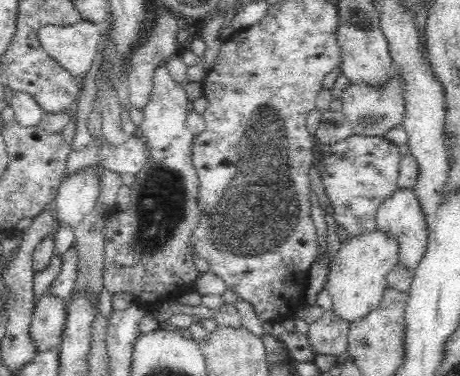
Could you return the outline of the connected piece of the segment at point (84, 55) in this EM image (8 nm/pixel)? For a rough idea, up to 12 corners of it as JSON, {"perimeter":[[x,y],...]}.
{"perimeter":[[85,17],[45,23],[41,48],[84,78],[98,56],[101,26]]}

